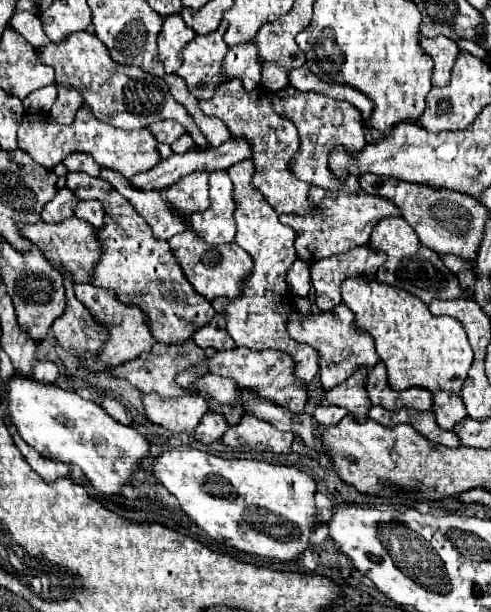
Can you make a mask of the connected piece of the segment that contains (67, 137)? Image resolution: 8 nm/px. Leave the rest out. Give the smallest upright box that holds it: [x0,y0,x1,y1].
[19,105,157,179]

